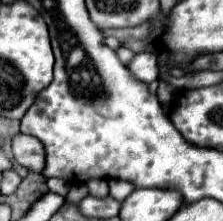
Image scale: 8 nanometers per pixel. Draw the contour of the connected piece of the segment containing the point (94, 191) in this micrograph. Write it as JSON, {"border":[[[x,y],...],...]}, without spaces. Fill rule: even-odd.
{"border":[[[106,179],[88,181],[86,185],[88,185],[88,189],[90,189],[90,195],[96,195],[96,197],[106,197],[106,195],[108,195],[108,181],[106,181]]]}

